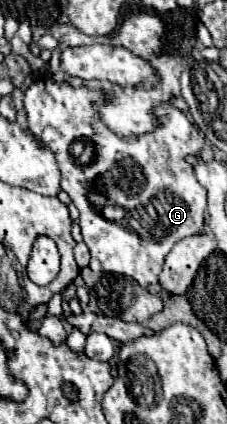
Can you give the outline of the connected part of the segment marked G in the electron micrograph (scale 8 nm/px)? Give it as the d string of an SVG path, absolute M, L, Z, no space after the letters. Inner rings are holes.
M41 78L41 80L33 82L33 84L27 88L27 92L25 92L27 122L29 122L29 130L31 130L35 136L39 136L39 138L45 142L45 146L49 146L49 148L53 150L53 154L55 154L55 158L57 158L57 164L59 164L59 168L61 168L61 188L71 196L71 202L77 206L77 210L79 210L79 214L81 214L79 226L81 226L83 242L85 242L87 248L91 250L89 268L95 270L95 272L111 272L111 274L129 276L129 278L137 280L141 286L149 286L149 284L157 282L159 272L161 272L163 262L165 262L165 256L171 252L171 248L173 248L179 240L183 240L185 236L193 236L193 234L197 234L197 232L203 228L203 216L205 216L205 208L207 208L207 192L205 192L205 188L197 182L197 178L193 176L193 168L191 168L191 164L187 162L187 158L195 156L195 154L201 150L201 146L205 144L205 140L203 140L203 134L199 132L199 128L197 128L193 122L189 122L187 116L185 116L181 110L173 108L171 104L159 104L159 106L155 106L155 116L159 118L159 126L157 126L151 134L145 134L145 136L139 136L139 138L133 138L133 140L125 140L125 138L121 138L121 136L117 136L115 132L109 132L109 128L105 128L105 124L103 124L103 120L101 120L101 114L99 114L101 104L105 104L105 100L109 100L109 92L105 92L103 88L97 88L97 90L87 88L87 86L77 86L77 88L75 88L75 86L69 86L69 84L65 84L65 82L55 82L55 80L51 80L51 78ZM107 206L123 208L123 218L119 218L119 220L109 220L109 218L105 218L103 210L105 210Z

